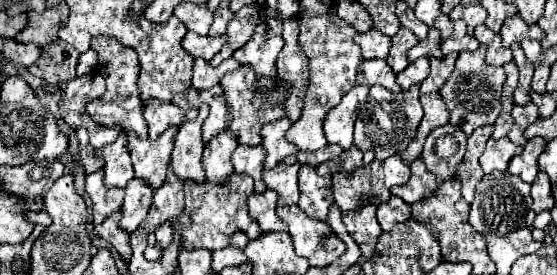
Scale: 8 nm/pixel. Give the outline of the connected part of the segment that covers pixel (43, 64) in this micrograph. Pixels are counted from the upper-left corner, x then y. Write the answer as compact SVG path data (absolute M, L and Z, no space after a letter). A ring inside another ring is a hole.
M57 39L57 43L47 43L45 47L41 47L41 57L37 59L37 63L33 63L33 67L29 67L29 73L45 79L47 83L57 85L77 77L77 57L79 51L75 47Z

